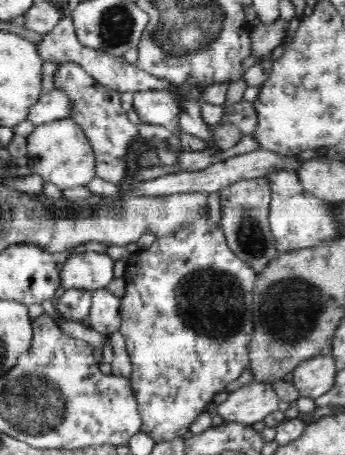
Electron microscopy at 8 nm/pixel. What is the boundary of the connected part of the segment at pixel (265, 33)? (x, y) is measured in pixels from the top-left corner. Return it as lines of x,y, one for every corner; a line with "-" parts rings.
278,18
271,24
254,24
252,30
252,55
262,60
265,56
270,55
272,50
283,43
287,31
289,30
289,21

